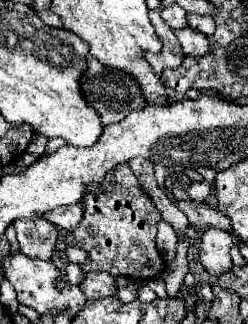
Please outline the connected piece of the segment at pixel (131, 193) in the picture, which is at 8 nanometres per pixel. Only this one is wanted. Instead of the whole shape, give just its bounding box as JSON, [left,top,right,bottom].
[72,162,164,280]

